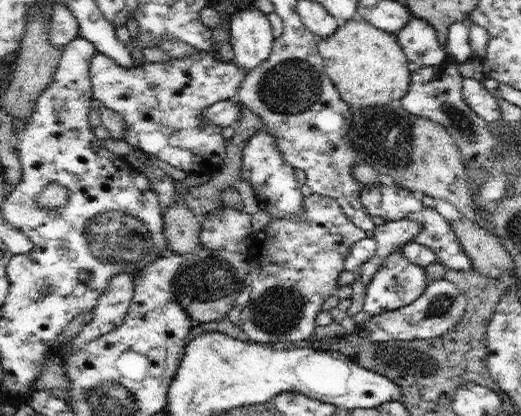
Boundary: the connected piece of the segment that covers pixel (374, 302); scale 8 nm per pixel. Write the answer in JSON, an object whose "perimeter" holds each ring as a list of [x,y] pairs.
{"perimeter":[[[401,249],[396,250],[384,260],[380,270],[376,272],[374,278],[366,285],[363,309],[371,315],[376,315],[412,304],[417,298],[422,296],[428,283],[424,269],[417,264],[408,262],[407,258],[401,253]]]}

